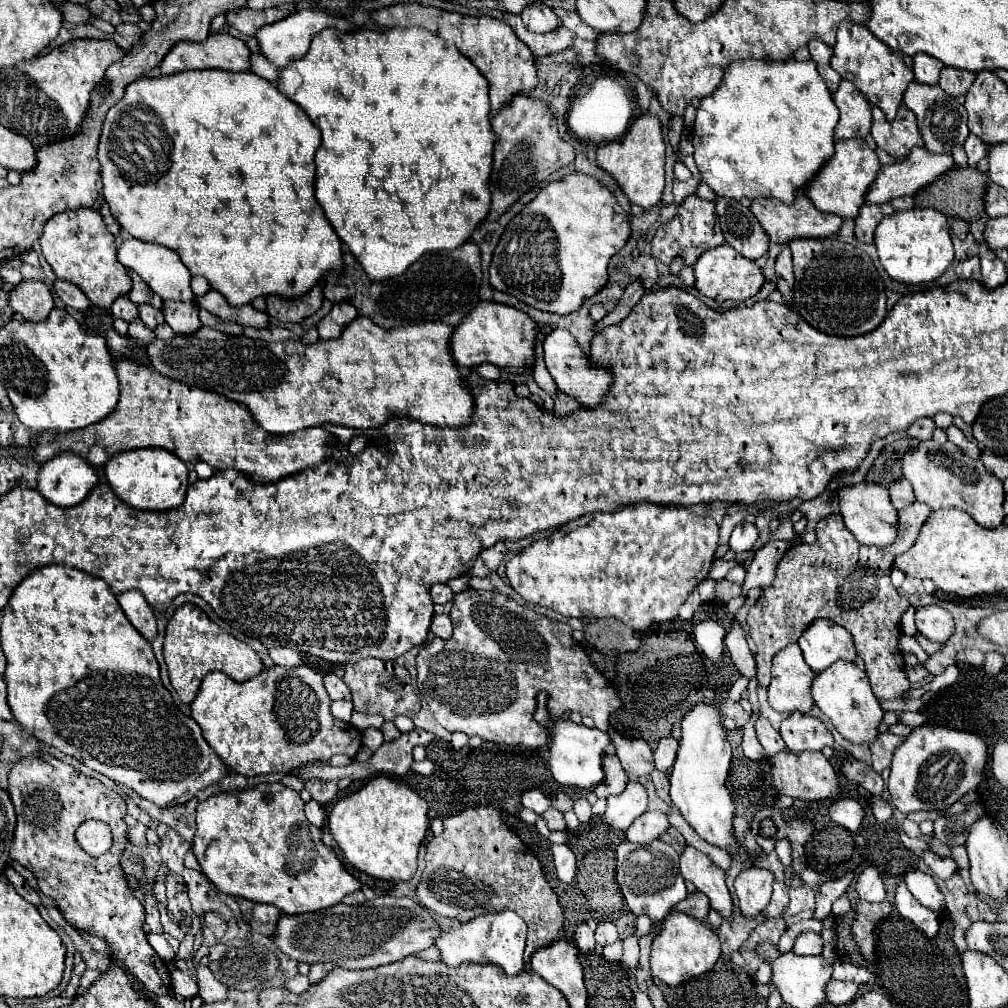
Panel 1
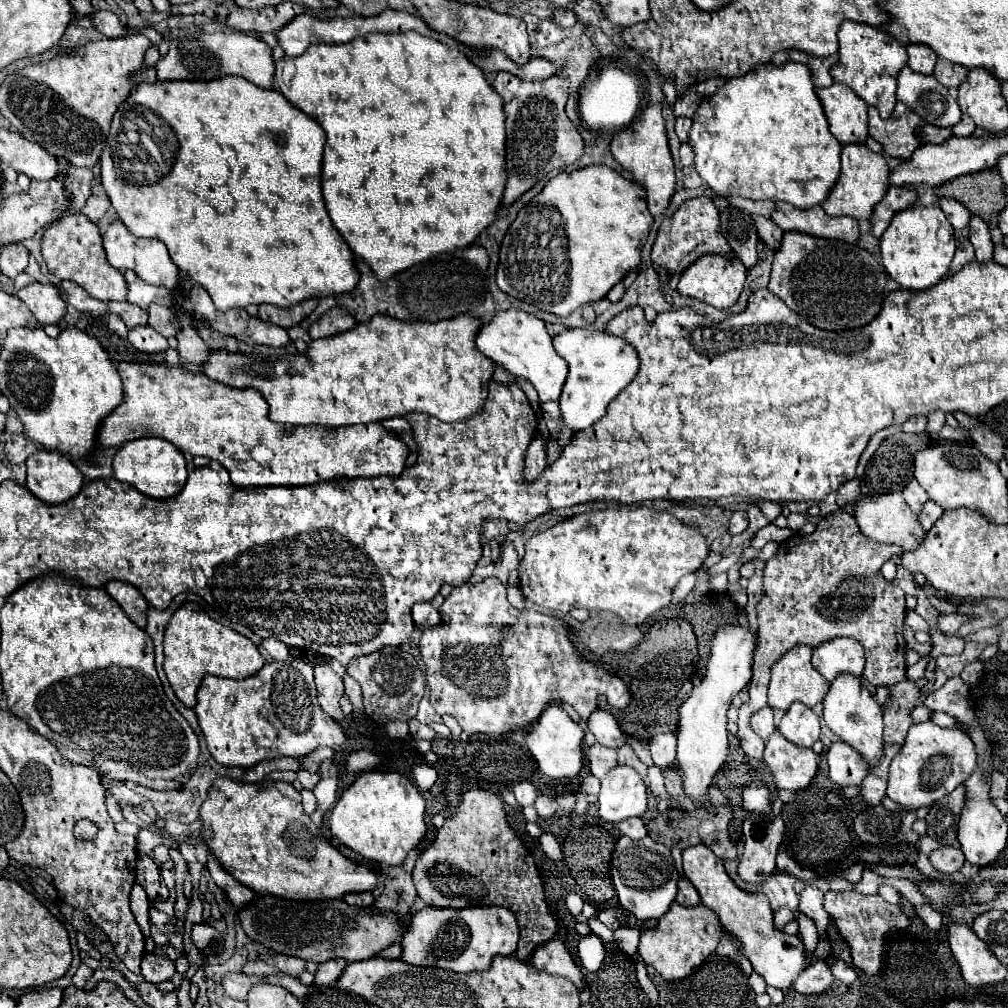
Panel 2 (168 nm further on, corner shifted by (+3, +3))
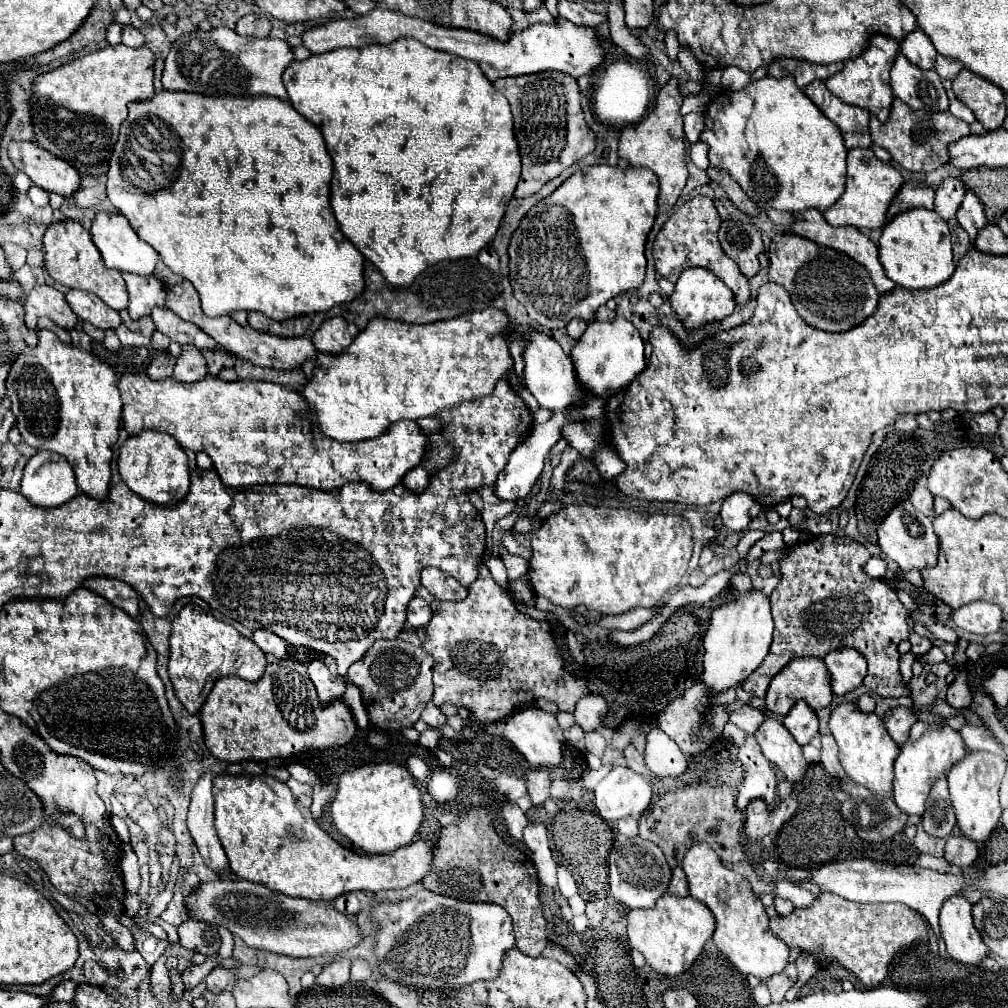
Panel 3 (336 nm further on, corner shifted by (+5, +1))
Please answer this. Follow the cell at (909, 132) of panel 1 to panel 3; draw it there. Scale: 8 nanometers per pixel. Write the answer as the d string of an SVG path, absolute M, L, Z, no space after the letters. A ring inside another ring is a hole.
M894 99L892 111L886 123L880 123L876 117L870 117L870 137L872 143L884 147L896 163L900 163L908 171L928 173L942 167L948 161L946 145L958 141L960 137L970 135L970 127L956 119L950 113L926 113L926 111L912 111L900 99Z

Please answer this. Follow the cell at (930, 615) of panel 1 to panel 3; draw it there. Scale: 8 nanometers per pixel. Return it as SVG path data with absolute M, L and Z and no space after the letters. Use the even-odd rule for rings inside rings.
M974 601L960 609L956 609L956 625L970 633L996 633L1000 631L1002 623L1002 611L998 605L986 603L986 601Z

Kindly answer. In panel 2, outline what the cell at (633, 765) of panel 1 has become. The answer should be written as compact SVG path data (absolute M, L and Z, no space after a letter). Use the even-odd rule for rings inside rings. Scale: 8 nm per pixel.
M602 709L592 711L592 715L588 717L588 731L596 737L598 743L606 745L606 747L620 747L622 743L626 743L626 735L618 729L616 719Z

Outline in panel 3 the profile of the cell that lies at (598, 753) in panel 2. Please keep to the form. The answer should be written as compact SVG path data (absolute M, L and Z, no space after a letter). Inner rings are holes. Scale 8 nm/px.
M600 731L586 733L586 749L588 749L592 755L596 755L596 757L602 757L602 755L604 755L606 741L604 741L604 737L600 735Z

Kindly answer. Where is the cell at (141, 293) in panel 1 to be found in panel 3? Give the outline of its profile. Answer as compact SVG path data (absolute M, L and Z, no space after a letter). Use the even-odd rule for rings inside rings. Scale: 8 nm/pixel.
M124 273L124 279L126 279L128 293L130 293L128 313L134 321L144 315L150 315L154 307L166 305L166 287L154 275L140 277L132 273Z

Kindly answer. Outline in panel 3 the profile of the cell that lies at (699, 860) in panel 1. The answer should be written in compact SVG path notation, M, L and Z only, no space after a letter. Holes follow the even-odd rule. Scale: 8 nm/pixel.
M704 843L692 845L692 849L688 849L682 861L682 869L688 877L690 895L702 901L714 913L716 917L714 943L736 965L736 969L740 973L754 975L762 981L776 973L782 973L788 965L790 949L768 929L770 919L766 915L766 909L760 897L752 891L752 887L742 885L742 875L726 869L720 857L716 857L716 853L712 851L712 847Z

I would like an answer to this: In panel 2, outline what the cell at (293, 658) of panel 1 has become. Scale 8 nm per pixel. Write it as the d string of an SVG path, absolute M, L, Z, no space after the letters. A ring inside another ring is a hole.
M266 637L266 639L262 639L262 647L272 655L272 659L284 661L284 659L288 657L288 647L286 647L282 641L274 639L274 637Z

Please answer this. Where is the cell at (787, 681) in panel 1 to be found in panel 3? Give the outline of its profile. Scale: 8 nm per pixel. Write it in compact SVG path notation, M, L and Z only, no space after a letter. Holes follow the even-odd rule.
M800 657L800 659L790 661L780 673L776 673L776 677L772 677L770 687L766 691L766 697L764 697L766 709L776 713L776 715L786 715L798 699L804 699L814 711L824 709L832 703L834 695L832 695L832 689L830 689L830 677L828 677L828 671L826 671L826 665L824 665L822 659Z

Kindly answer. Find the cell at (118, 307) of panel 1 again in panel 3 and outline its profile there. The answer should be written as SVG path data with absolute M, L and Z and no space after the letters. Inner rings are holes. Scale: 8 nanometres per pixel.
M120 311L120 317L122 317L122 323L124 323L130 331L140 333L140 335L144 335L144 337L150 337L150 335L154 333L154 329L156 329L152 317L142 317L140 321L132 321L126 311Z

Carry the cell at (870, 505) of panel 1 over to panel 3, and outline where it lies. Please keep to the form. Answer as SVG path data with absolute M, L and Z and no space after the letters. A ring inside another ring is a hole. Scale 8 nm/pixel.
M902 501L896 505L884 521L878 525L878 545L886 553L888 559L896 561L904 571L910 569L924 569L936 565L936 555L938 555L938 537L932 529L932 519L926 517L924 513L916 511L908 501Z

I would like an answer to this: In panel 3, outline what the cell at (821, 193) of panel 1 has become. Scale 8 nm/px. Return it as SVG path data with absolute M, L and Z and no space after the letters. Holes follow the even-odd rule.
M850 149L848 151L848 173L846 173L846 189L832 207L828 207L822 215L824 219L834 225L852 225L856 229L878 229L884 225L884 215L898 193L900 185L904 183L902 175L888 163L882 163L874 157L870 149Z

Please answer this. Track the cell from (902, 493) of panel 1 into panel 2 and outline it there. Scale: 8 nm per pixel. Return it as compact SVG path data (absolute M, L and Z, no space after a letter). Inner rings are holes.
M910 481L910 485L906 485L906 489L902 491L902 495L904 495L906 503L912 507L914 513L920 513L922 507L924 507L924 503L928 501L926 491L916 481Z

